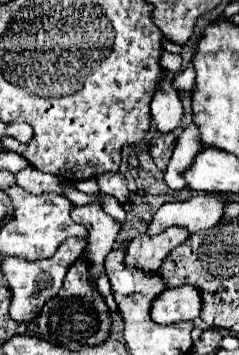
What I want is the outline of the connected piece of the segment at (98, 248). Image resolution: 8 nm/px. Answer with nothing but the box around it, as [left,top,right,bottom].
[71,204,121,284]

